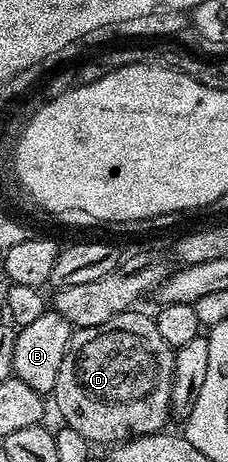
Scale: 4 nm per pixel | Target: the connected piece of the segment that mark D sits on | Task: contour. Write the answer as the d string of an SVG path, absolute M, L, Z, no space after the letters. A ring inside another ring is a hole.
M136 311L118 314L110 318L110 322L102 322L102 326L75 329L66 346L66 358L62 358L62 367L58 369L54 397L56 408L64 419L61 421L78 430L78 434L93 445L115 446L139 436L152 436L155 432L165 431L164 423L170 420L174 350L163 340L162 334L158 334L155 319Z

